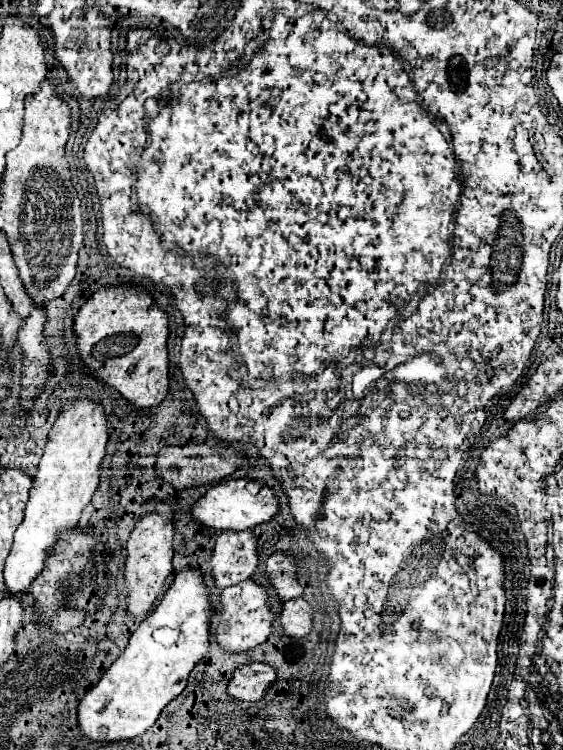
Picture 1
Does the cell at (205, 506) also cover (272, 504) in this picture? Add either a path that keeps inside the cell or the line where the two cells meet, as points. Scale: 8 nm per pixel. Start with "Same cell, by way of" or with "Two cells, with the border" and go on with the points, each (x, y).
Same cell, by way of (217, 505), (258, 510)

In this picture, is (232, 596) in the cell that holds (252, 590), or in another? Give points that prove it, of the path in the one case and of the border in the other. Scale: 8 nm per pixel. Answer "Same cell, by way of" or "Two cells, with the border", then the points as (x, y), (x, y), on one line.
Same cell, by way of (238, 599)

